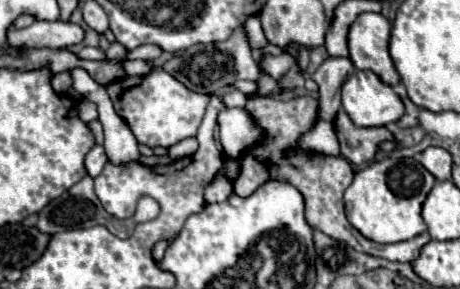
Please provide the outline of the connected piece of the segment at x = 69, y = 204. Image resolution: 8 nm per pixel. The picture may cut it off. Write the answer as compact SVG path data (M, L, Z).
M85 176L83 180L79 180L75 186L71 186L71 190L67 190L63 196L59 196L55 202L51 202L47 208L43 208L39 212L39 222L37 228L43 230L45 234L57 234L57 232L65 232L65 230L73 230L73 228L91 228L91 226L105 226L109 228L115 236L119 238L129 238L135 230L135 218L129 220L115 220L115 216L107 214L105 208L101 206L95 190L93 190L93 178Z

